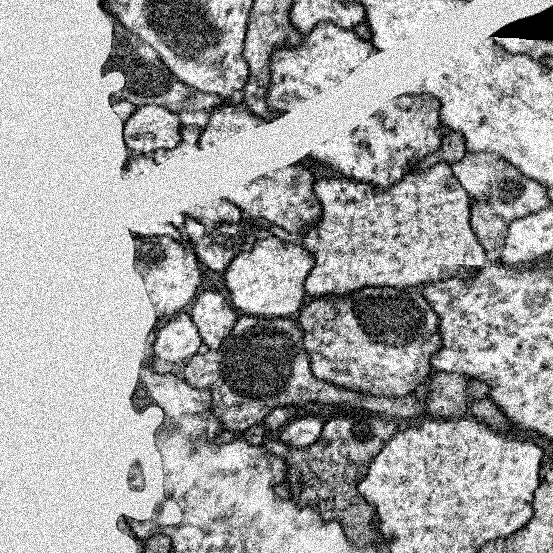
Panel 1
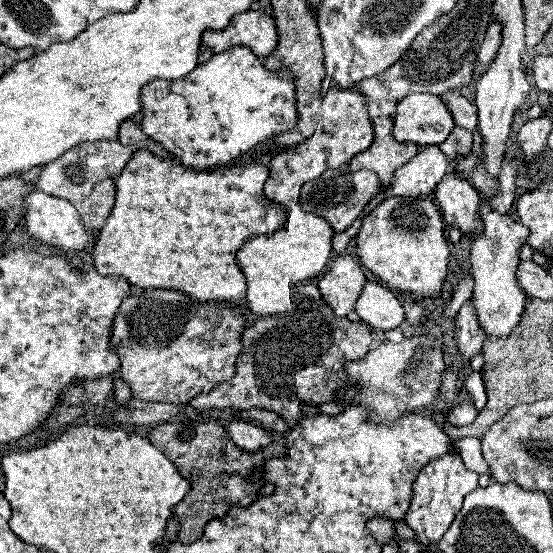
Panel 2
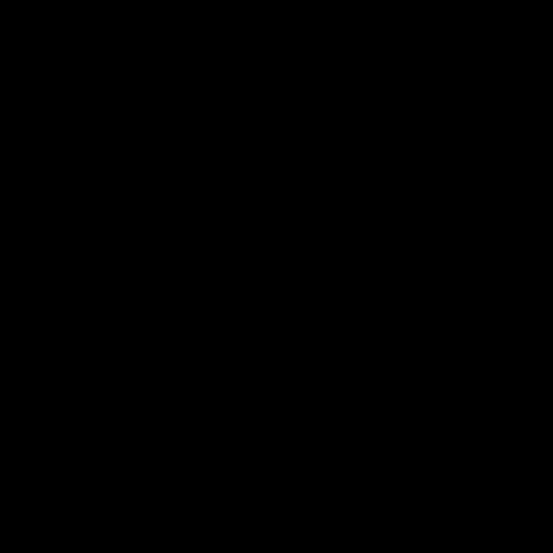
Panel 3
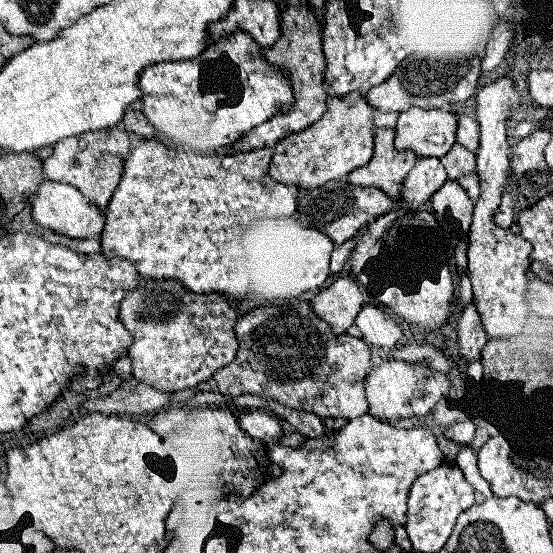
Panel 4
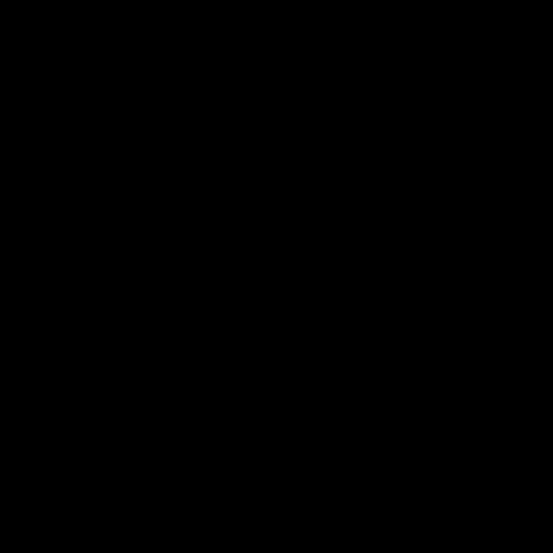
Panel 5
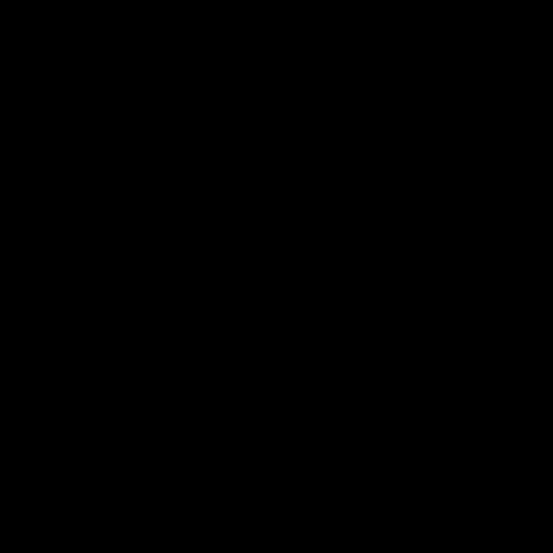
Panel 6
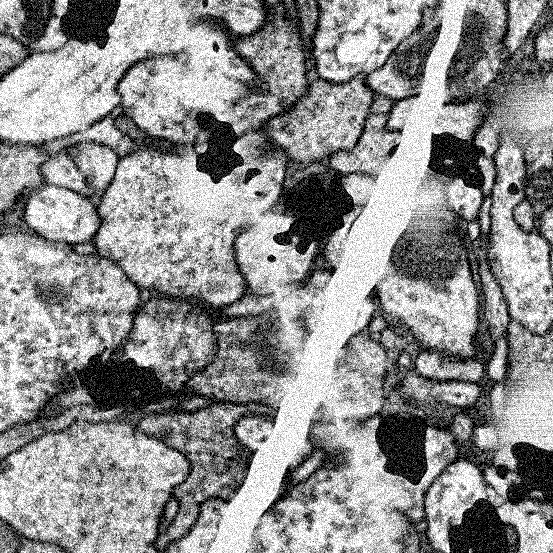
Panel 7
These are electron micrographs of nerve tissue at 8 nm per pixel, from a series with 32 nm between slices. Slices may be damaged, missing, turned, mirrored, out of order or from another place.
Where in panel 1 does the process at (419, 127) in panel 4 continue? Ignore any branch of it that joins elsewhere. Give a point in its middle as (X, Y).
(151, 130)

